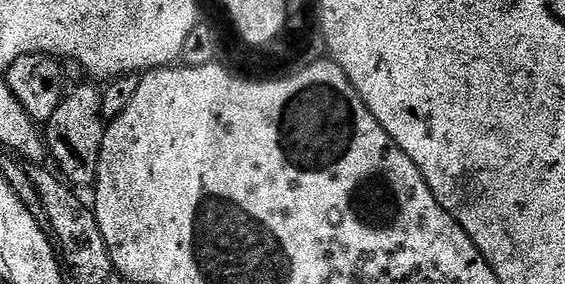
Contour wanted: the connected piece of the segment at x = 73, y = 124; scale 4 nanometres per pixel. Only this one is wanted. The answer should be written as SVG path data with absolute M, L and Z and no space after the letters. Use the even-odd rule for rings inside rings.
M80 86L77 90L69 89L61 98L54 116L46 124L46 150L60 165L59 173L73 187L95 187L96 173L100 167L100 149L104 143L106 117L103 114L104 102L92 86Z

